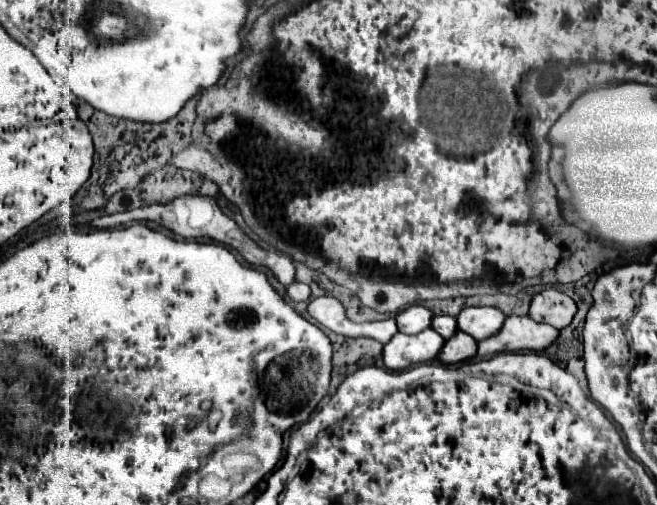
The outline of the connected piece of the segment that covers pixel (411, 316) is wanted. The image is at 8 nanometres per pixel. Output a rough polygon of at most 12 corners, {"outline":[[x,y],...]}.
{"outline":[[413,305],[397,313],[397,327],[417,335],[431,327],[433,311]]}

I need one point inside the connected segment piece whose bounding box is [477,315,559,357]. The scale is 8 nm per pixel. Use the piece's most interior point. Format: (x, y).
(520, 333)

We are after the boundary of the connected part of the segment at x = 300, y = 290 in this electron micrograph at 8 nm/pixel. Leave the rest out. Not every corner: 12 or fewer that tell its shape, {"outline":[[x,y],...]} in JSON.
{"outline":[[291,283],[287,295],[293,301],[309,301],[311,287],[305,283]]}

